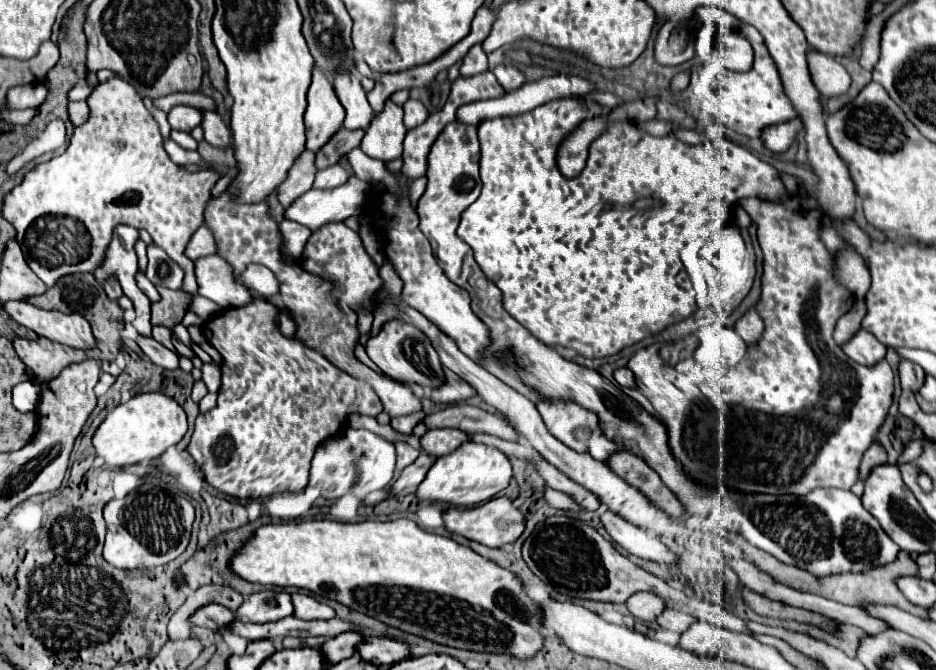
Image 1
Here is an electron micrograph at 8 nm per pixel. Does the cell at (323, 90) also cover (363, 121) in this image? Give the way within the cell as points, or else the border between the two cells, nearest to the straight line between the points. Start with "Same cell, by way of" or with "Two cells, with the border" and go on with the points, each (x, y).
Two cells, with the border (331, 78), (337, 98), (341, 101), (346, 112), (343, 127)

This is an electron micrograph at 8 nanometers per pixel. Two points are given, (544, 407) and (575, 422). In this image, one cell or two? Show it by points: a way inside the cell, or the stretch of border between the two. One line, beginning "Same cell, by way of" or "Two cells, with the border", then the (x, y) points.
Same cell, by way of (558, 413), (572, 423)

